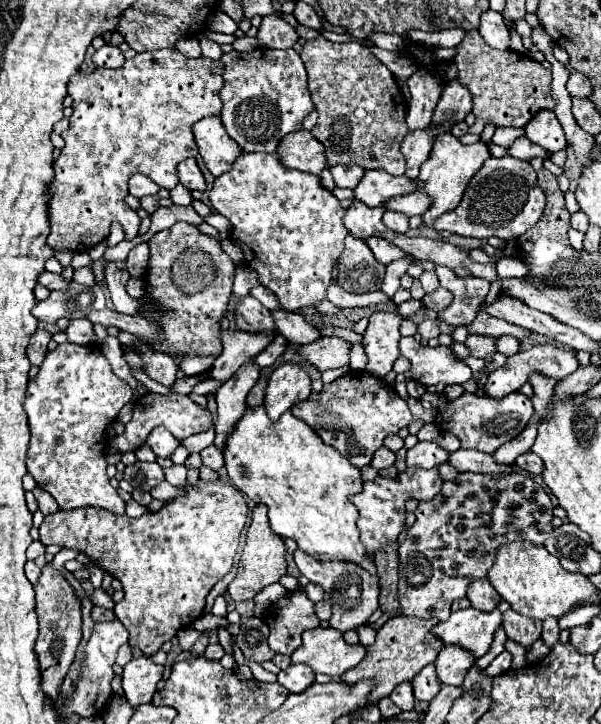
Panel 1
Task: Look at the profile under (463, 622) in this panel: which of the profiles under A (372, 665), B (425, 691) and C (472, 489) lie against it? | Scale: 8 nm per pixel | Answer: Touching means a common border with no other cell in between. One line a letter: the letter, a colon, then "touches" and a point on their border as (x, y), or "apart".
A: touches (435, 635)
B: apart
C: touches (447, 619)

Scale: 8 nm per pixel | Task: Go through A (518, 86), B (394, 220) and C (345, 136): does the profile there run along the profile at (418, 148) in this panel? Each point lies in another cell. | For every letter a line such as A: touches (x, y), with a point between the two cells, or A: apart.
A: apart
B: apart
C: touches (402, 152)

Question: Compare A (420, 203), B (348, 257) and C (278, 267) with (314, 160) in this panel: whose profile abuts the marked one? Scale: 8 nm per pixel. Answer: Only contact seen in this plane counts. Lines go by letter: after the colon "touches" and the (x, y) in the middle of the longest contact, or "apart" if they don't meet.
A: apart
B: apart
C: touches (292, 168)

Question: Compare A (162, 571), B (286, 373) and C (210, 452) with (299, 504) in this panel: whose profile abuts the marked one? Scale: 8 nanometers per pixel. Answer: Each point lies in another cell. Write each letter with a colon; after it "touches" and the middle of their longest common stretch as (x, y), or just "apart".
A: touches (237, 489)
B: touches (270, 418)
C: touches (223, 457)

